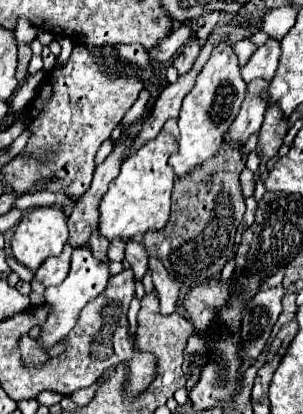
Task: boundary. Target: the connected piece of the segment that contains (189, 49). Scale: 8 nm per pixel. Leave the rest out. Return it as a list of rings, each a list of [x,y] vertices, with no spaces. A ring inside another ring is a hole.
[[[189,20],[189,22],[183,22],[183,24],[191,28],[191,38],[189,38],[189,42],[183,46],[183,50],[177,54],[177,58],[173,60],[175,68],[179,70],[179,74],[185,74],[185,72],[193,66],[193,62],[195,62],[199,50],[201,50],[199,40],[197,40],[197,36],[195,36],[195,32],[197,32],[197,24],[195,24],[195,20]]]

